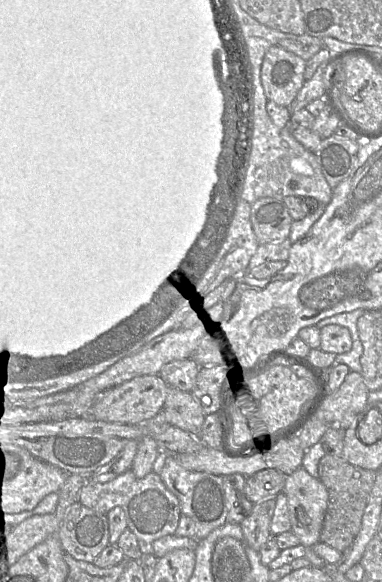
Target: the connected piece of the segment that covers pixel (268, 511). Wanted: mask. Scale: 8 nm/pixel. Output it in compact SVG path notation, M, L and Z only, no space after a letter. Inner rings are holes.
M276 496L266 498L255 504L249 516L241 523L245 543L255 551L260 551L261 547L272 537L270 523L274 515Z

